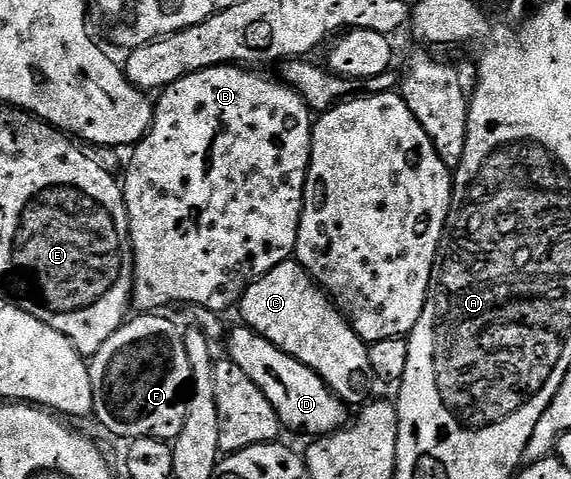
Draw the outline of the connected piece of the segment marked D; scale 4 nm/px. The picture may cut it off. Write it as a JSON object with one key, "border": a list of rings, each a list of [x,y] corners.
{"border":[[[232,326],[226,336],[226,358],[236,363],[248,375],[249,381],[253,381],[253,385],[257,385],[257,389],[261,389],[261,393],[269,397],[280,424],[286,430],[288,427],[291,431],[304,431],[305,434],[311,435],[307,437],[322,437],[332,435],[348,422],[348,404],[330,391],[316,371],[309,369],[309,365],[301,365],[301,361],[289,357],[289,353],[277,349],[277,345],[273,345],[250,327],[238,326]]]}

